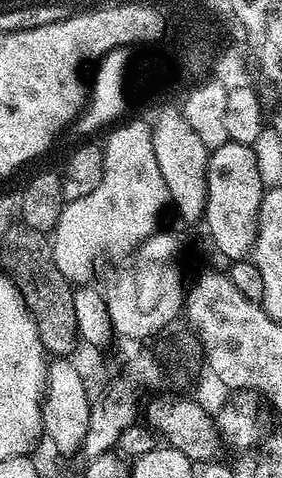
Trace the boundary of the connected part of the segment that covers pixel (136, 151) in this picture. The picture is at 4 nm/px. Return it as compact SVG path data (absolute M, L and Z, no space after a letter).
M124 122L113 125L107 131L108 139L102 142L104 159L102 160L102 180L98 180L98 188L73 202L65 201L62 212L58 216L56 226L50 231L54 264L58 264L58 272L66 276L73 284L88 284L93 281L92 273L96 270L96 261L111 250L127 252L135 249L140 242L146 240L161 229L160 217L164 209L169 209L166 180L162 180L162 171L158 168L158 160L154 157L152 127L144 122Z

